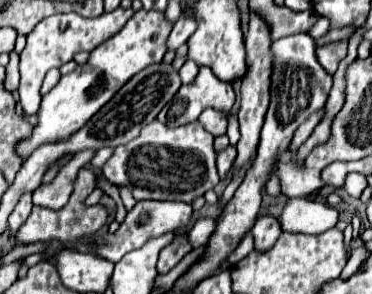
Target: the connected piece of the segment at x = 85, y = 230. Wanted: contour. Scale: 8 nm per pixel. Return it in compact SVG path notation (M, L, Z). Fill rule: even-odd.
M80 169L68 205L64 209L60 209L60 211L34 207L30 217L26 219L26 223L16 231L16 245L38 243L38 241L52 241L52 239L76 241L80 237L92 237L96 231L100 231L102 225L106 223L106 209L102 205L84 207L84 199L94 191L94 185L96 185L96 173L92 169Z

